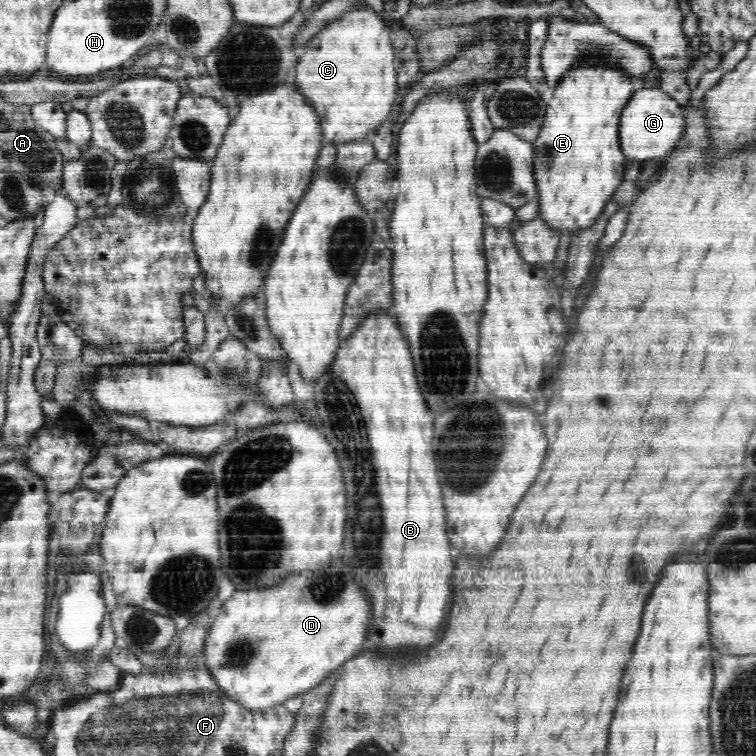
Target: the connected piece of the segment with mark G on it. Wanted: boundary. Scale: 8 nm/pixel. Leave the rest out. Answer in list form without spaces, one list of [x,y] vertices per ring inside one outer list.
[[[642,88],[634,90],[636,94],[626,104],[620,120],[620,143],[626,161],[642,163],[650,159],[664,159],[675,150],[678,138],[682,138],[682,108],[672,100],[672,97],[660,88]]]

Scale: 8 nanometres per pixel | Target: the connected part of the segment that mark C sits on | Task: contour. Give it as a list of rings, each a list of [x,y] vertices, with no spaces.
[[[354,7],[307,43],[294,68],[296,84],[320,116],[324,142],[338,146],[370,138],[368,134],[390,116],[398,96],[394,60],[385,16],[370,7]]]

